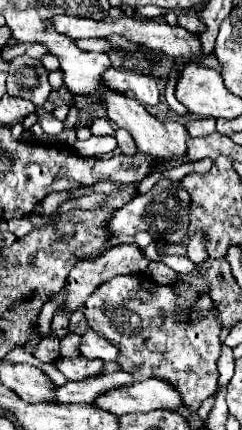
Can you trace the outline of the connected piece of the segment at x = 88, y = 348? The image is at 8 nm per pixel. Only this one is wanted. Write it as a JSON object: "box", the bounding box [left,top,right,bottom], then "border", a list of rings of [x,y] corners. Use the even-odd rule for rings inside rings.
{"box":[80,329,120,361],"border":[[[88,329],[82,335],[82,343],[80,343],[80,353],[86,359],[102,359],[102,361],[116,361],[116,355],[120,355],[120,349],[116,349],[116,345],[108,343],[108,339],[100,337],[96,331]]]}

